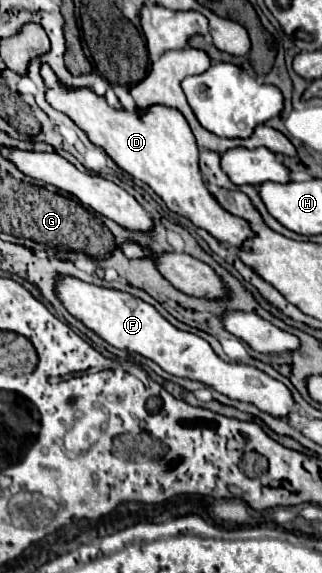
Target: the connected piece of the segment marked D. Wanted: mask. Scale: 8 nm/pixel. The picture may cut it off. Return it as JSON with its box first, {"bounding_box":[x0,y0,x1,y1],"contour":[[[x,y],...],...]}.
{"bounding_box":[39,64,253,248],"contour":[[[41,64],[39,72],[45,82],[45,100],[55,110],[67,114],[89,136],[93,144],[101,146],[113,158],[113,162],[121,170],[149,184],[171,212],[189,218],[197,228],[207,230],[229,248],[241,246],[243,240],[253,236],[249,224],[243,218],[237,218],[223,210],[211,196],[211,192],[205,188],[203,176],[197,166],[197,144],[193,140],[187,120],[177,108],[153,104],[137,112],[129,112],[123,108],[115,110],[107,104],[105,96],[97,96],[89,88],[63,86],[49,64]]]}

